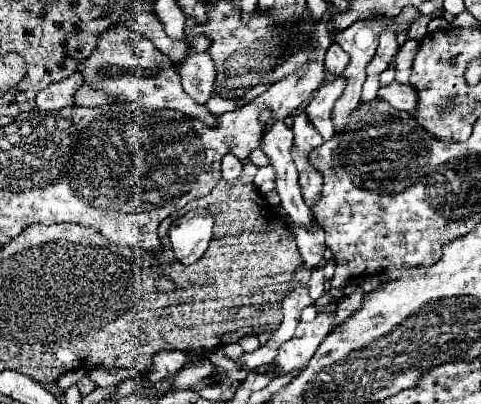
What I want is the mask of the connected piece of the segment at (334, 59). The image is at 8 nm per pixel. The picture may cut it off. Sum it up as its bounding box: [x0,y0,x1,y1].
[325,44,349,76]

